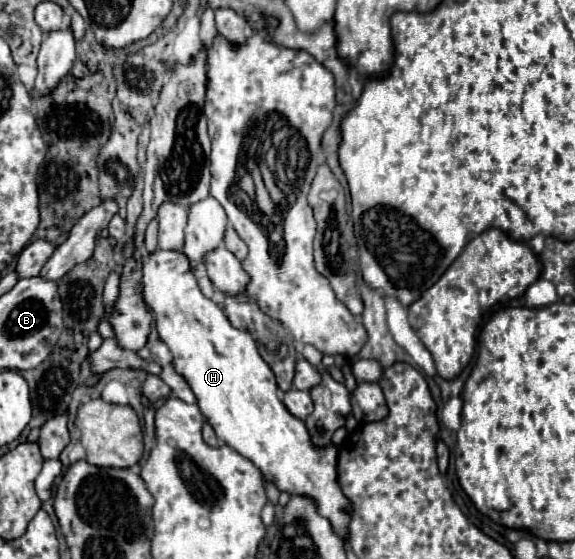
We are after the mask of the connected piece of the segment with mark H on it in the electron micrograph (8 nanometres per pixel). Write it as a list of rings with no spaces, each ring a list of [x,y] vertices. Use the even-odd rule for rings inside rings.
[[[157,250],[145,256],[143,262],[143,296],[147,306],[155,314],[155,324],[159,338],[169,346],[173,354],[175,370],[189,382],[193,394],[197,396],[197,406],[205,414],[207,422],[213,426],[219,440],[223,440],[229,448],[251,460],[265,480],[275,484],[279,492],[307,496],[315,502],[317,512],[327,518],[333,526],[333,532],[347,540],[349,538],[349,522],[351,522],[351,502],[343,494],[337,482],[337,446],[331,442],[327,448],[315,448],[311,444],[311,436],[305,428],[305,422],[295,418],[285,404],[279,400],[279,388],[275,382],[275,374],[261,358],[255,340],[249,332],[237,330],[227,320],[225,312],[205,298],[197,286],[195,274],[189,272],[189,260],[183,252],[173,250]]]

